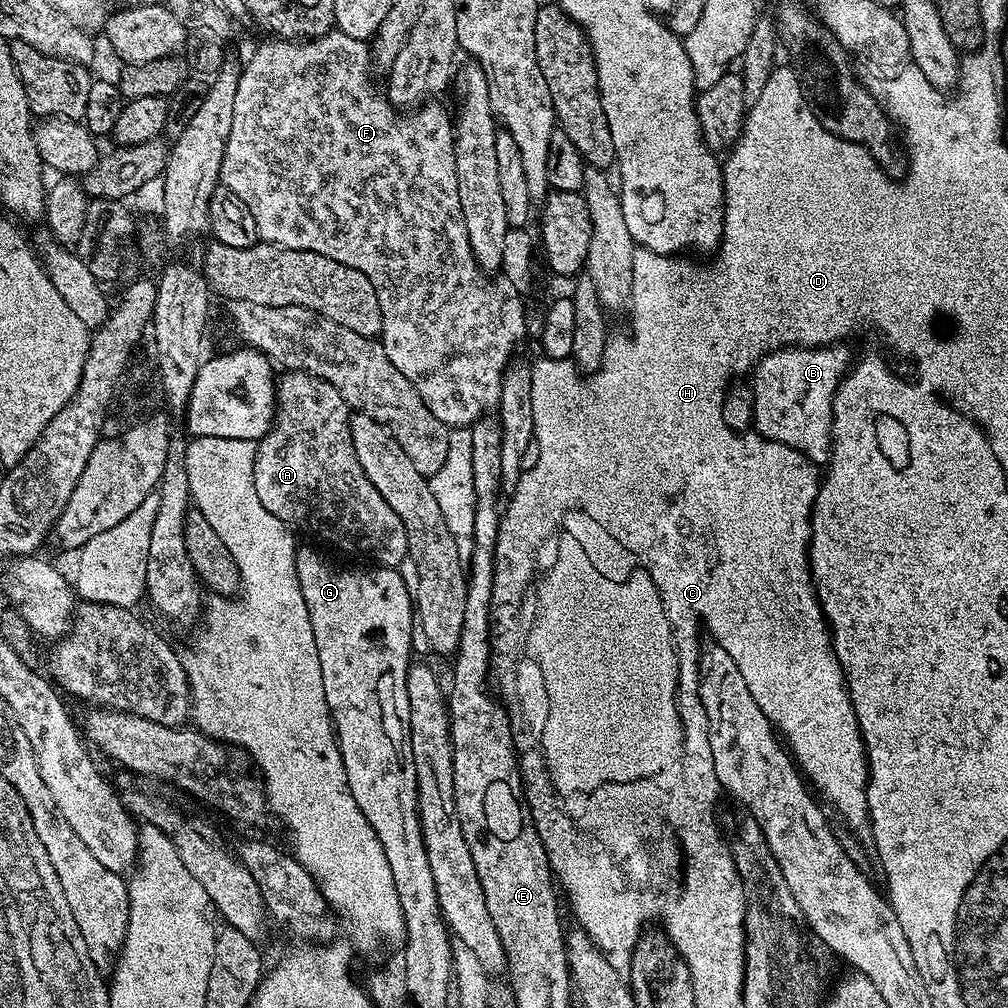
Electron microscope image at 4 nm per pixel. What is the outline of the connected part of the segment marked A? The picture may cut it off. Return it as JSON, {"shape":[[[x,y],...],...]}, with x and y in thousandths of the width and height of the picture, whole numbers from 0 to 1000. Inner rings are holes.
{"shape":[[[286,367],[281,372],[273,382],[274,406],[270,425],[254,442],[252,484],[256,486],[260,502],[291,526],[307,524],[325,540],[358,548],[365,555],[362,557],[370,561],[396,564],[406,555],[403,522],[399,522],[399,514],[387,506],[387,498],[371,486],[371,478],[367,478],[363,466],[359,466],[359,458],[355,458],[349,438],[350,410],[344,399],[327,379],[312,371]]]}

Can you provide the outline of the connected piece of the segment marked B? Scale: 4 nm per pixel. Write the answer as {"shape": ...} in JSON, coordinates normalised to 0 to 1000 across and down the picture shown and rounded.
{"shape":[[[826,341],[824,343],[818,343],[816,345],[788,345],[785,343],[779,343],[772,346],[770,349],[761,349],[760,352],[751,360],[751,367],[749,367],[749,376],[744,380],[746,387],[746,419],[749,428],[754,428],[759,438],[765,438],[767,441],[774,441],[776,443],[787,443],[793,445],[796,449],[800,449],[800,391],[821,391],[821,398],[823,398],[823,385],[828,389],[831,387],[831,383],[836,379],[835,370],[835,357],[833,341]]]}

